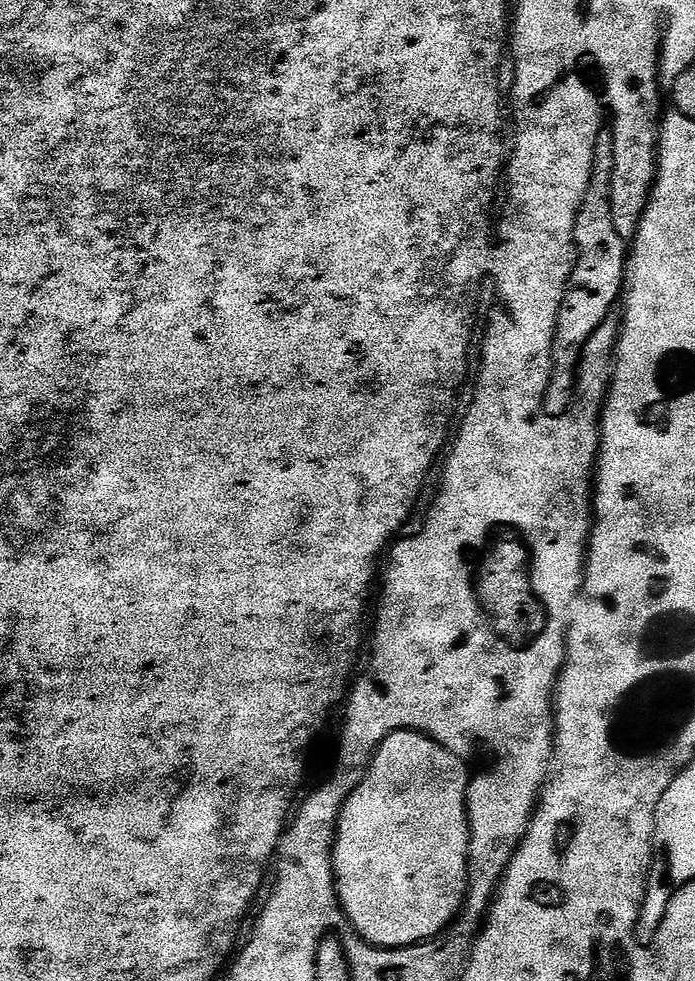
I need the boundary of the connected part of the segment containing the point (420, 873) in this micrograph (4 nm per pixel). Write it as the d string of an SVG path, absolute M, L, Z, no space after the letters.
M401 730L399 732L392 732L381 743L380 747L376 749L372 763L368 765L365 773L360 778L359 784L353 792L348 796L348 800L344 807L340 809L340 819L336 821L336 838L332 845L332 875L334 877L334 887L336 889L336 898L340 902L341 908L344 910L344 917L352 925L356 935L364 940L367 944L372 945L373 948L411 948L414 944L423 944L425 940L435 940L437 936L441 935L461 915L465 899L468 894L468 781L470 779L470 768L465 761L457 758L453 752L446 750L441 744L432 740L427 734L423 732L413 732L411 730Z

